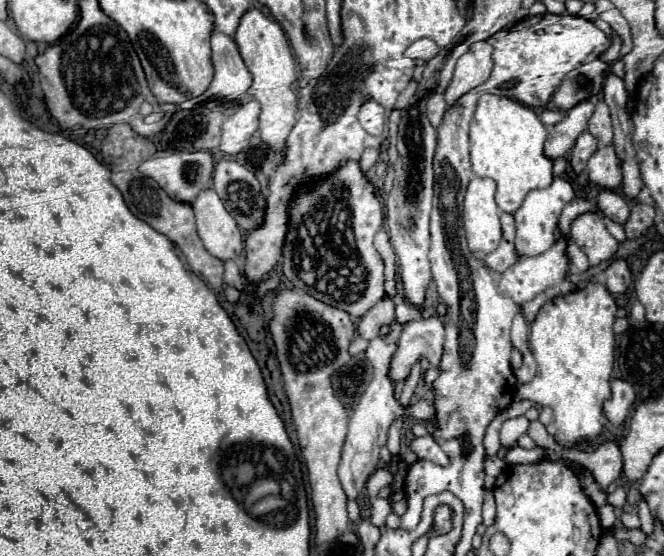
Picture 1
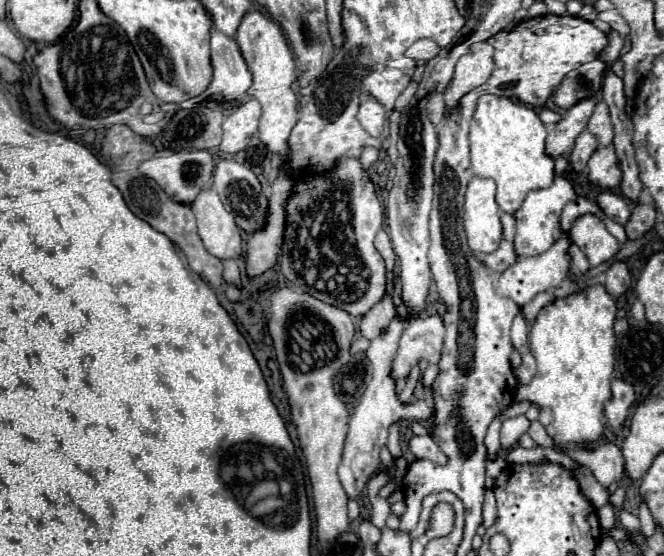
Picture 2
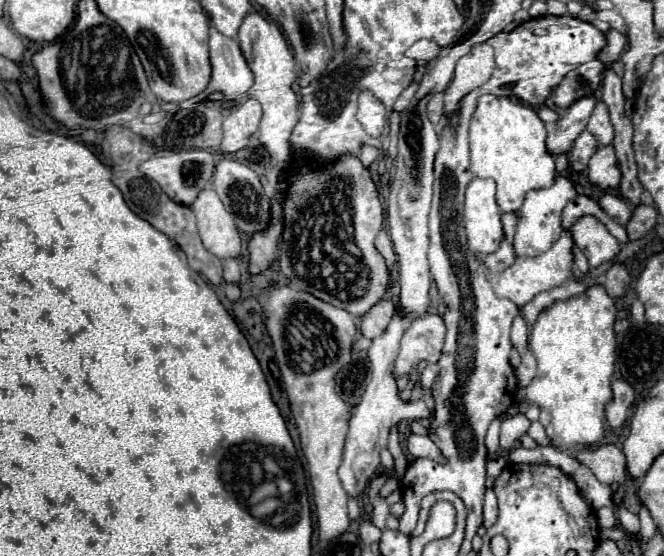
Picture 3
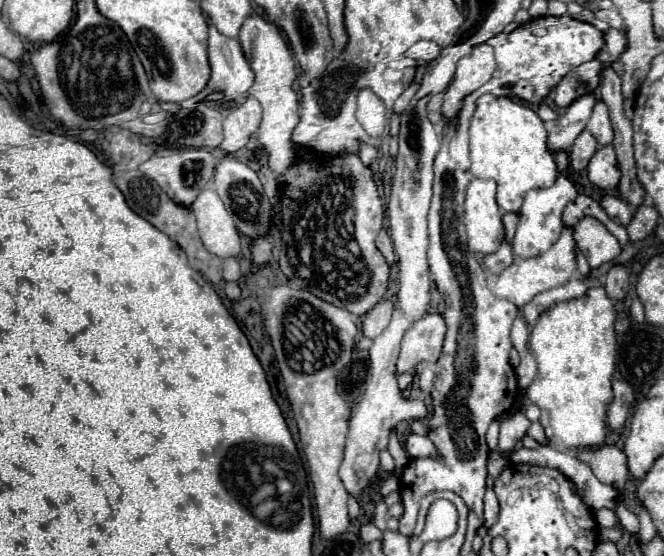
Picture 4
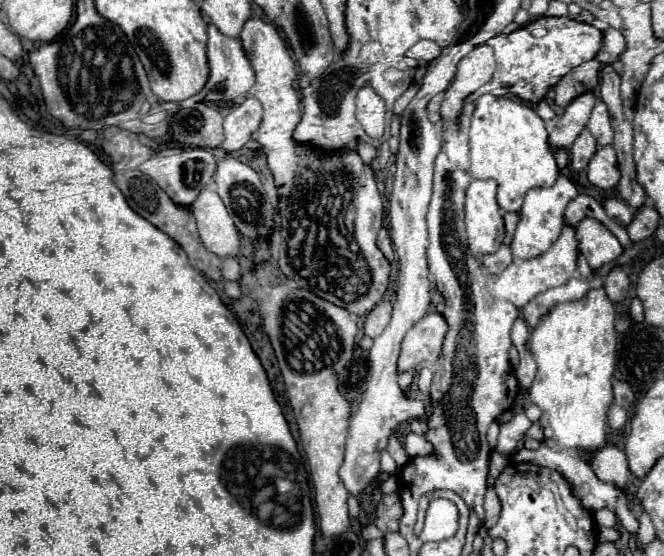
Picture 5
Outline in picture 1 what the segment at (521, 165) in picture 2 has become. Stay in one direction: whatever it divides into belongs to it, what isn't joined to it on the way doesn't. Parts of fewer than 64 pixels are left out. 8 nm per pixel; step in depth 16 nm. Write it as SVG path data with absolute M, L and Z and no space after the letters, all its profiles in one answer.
M482 94L478 100L478 108L474 112L474 118L470 122L470 158L472 158L472 170L476 176L492 178L498 184L496 190L496 204L500 210L514 214L526 194L536 188L546 188L552 182L552 160L544 156L544 140L546 140L546 128L540 122L540 118L534 114L532 108L514 102L504 96L496 94Z

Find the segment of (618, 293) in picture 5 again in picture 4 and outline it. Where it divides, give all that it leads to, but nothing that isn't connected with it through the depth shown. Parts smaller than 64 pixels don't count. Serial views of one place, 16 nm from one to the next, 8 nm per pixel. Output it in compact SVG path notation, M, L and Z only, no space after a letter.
M622 264L612 266L610 272L606 274L606 282L604 282L604 288L606 288L608 296L612 300L622 300L628 292L628 286L630 286L630 276L628 276L626 268Z

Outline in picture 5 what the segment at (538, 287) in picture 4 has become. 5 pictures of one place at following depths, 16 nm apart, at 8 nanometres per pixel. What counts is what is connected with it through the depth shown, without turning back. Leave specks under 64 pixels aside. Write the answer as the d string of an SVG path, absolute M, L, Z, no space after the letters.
M564 226L560 238L554 242L554 246L530 260L514 260L502 274L496 276L494 284L490 286L490 294L494 300L508 300L512 304L516 304L518 310L522 310L536 294L546 292L554 286L562 286L566 284L572 276L576 276L576 256L578 256L578 242L574 238L574 228L572 226Z

